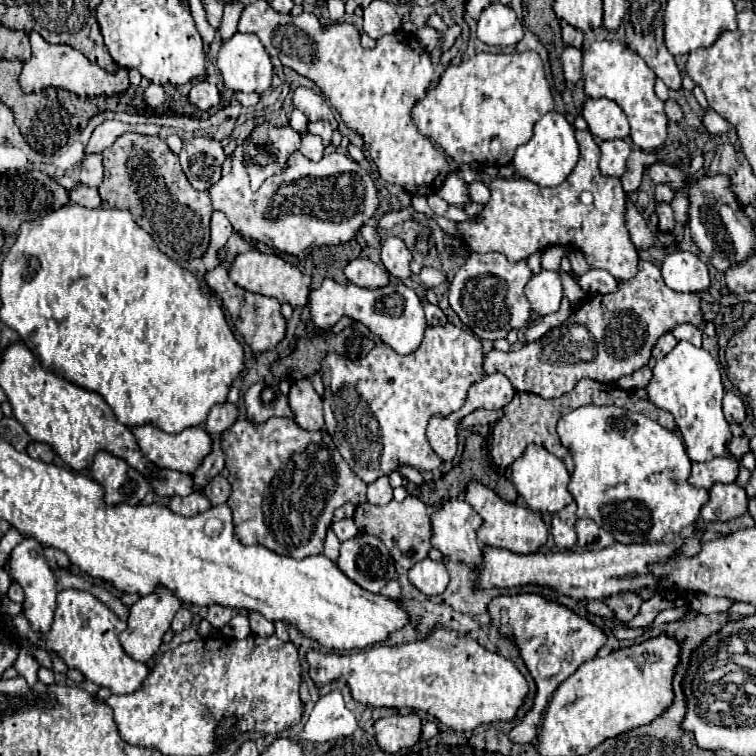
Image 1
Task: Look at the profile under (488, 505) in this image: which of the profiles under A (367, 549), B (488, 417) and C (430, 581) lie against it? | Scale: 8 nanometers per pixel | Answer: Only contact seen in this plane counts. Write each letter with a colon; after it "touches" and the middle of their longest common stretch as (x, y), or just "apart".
A: apart
B: apart
C: apart

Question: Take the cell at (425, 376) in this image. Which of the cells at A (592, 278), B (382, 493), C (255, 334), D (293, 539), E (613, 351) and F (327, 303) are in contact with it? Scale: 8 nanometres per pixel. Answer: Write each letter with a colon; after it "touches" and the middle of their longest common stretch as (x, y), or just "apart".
A: apart
B: touches (378, 478)
C: apart
D: touches (344, 458)
E: touches (482, 365)
F: touches (409, 352)

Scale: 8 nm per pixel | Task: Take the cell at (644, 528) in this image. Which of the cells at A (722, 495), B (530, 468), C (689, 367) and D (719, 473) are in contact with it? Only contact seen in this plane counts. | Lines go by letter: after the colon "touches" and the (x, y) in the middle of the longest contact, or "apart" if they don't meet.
A: touches (703, 504)
B: touches (568, 488)
C: touches (685, 450)
D: touches (693, 484)

